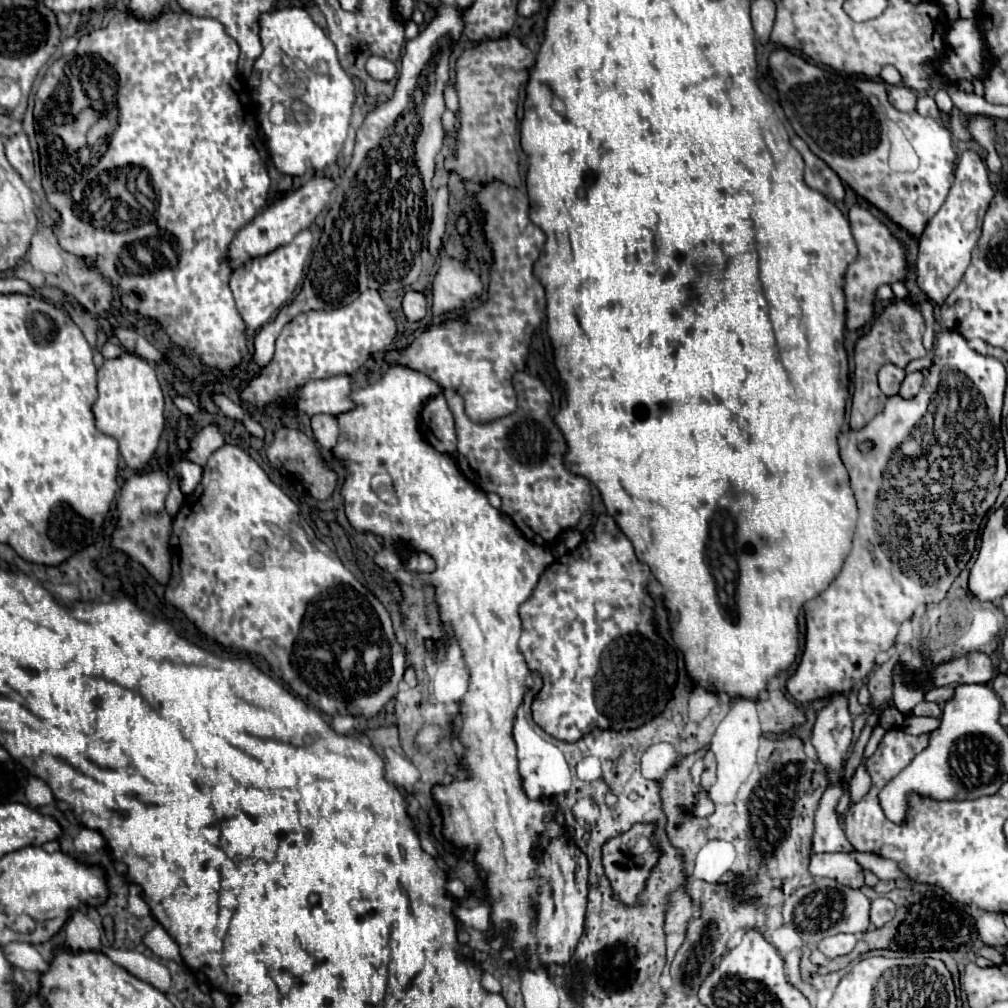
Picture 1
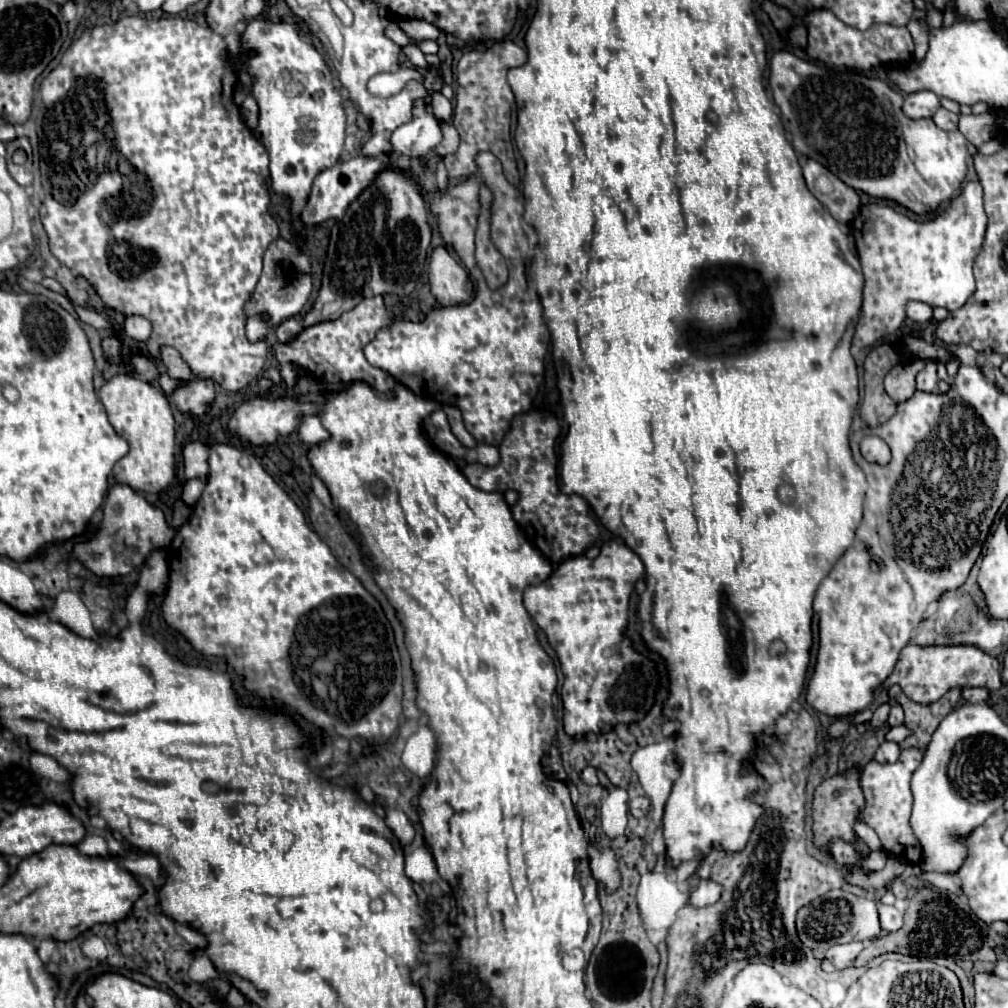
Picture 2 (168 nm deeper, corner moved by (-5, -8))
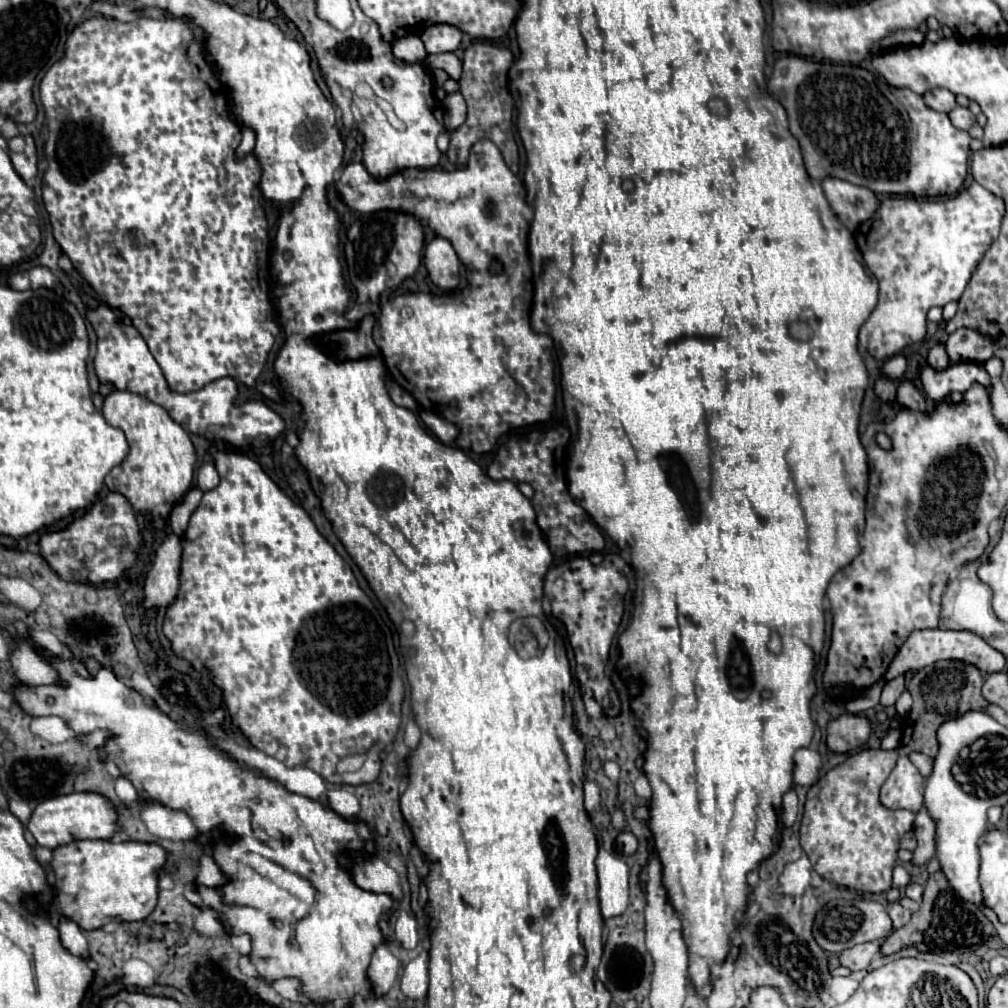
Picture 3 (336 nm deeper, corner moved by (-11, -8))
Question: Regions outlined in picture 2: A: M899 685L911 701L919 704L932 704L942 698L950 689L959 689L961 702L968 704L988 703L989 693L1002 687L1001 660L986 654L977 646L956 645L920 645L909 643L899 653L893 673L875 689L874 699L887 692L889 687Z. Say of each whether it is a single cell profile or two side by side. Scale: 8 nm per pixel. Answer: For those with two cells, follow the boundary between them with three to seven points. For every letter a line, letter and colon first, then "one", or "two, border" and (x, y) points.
A: two, border (960, 690), (968, 685), (987, 687), (990, 690)

